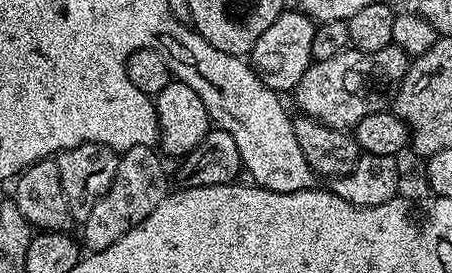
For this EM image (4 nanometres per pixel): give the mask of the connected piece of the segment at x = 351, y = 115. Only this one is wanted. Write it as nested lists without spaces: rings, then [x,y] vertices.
[[[393,44],[381,51],[363,53],[354,47],[333,55],[333,59],[312,60],[293,91],[298,112],[334,129],[354,130],[365,115],[386,110],[395,100],[395,92],[405,79],[409,58]]]

